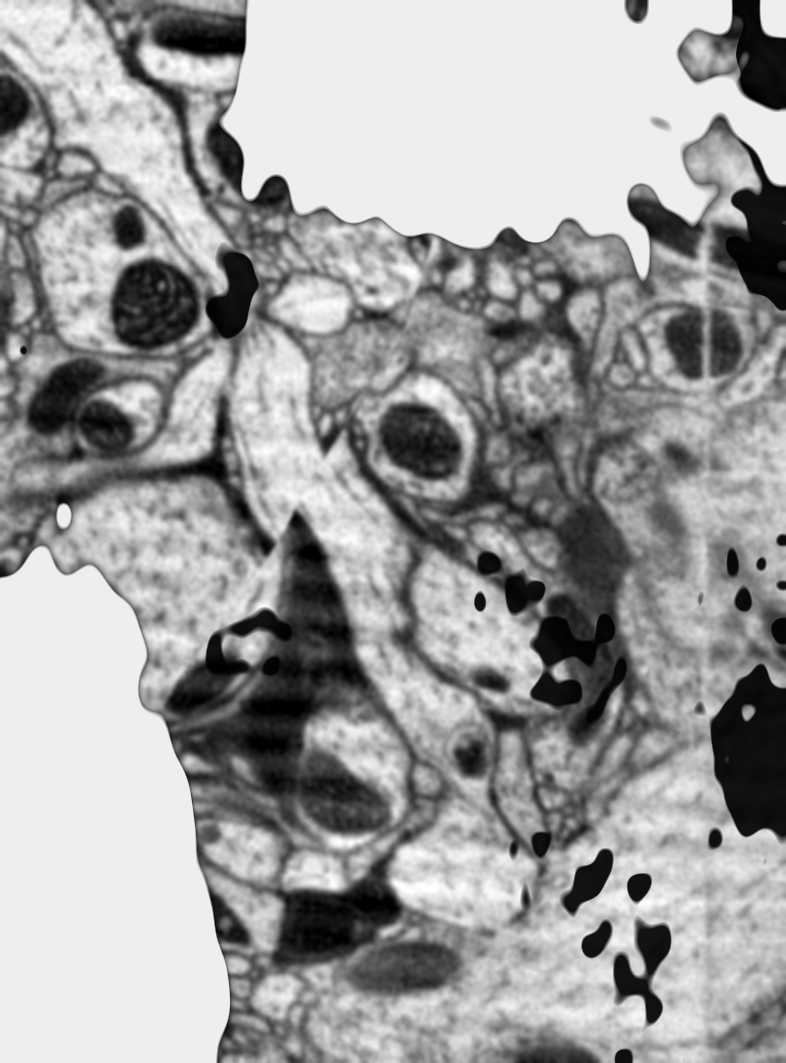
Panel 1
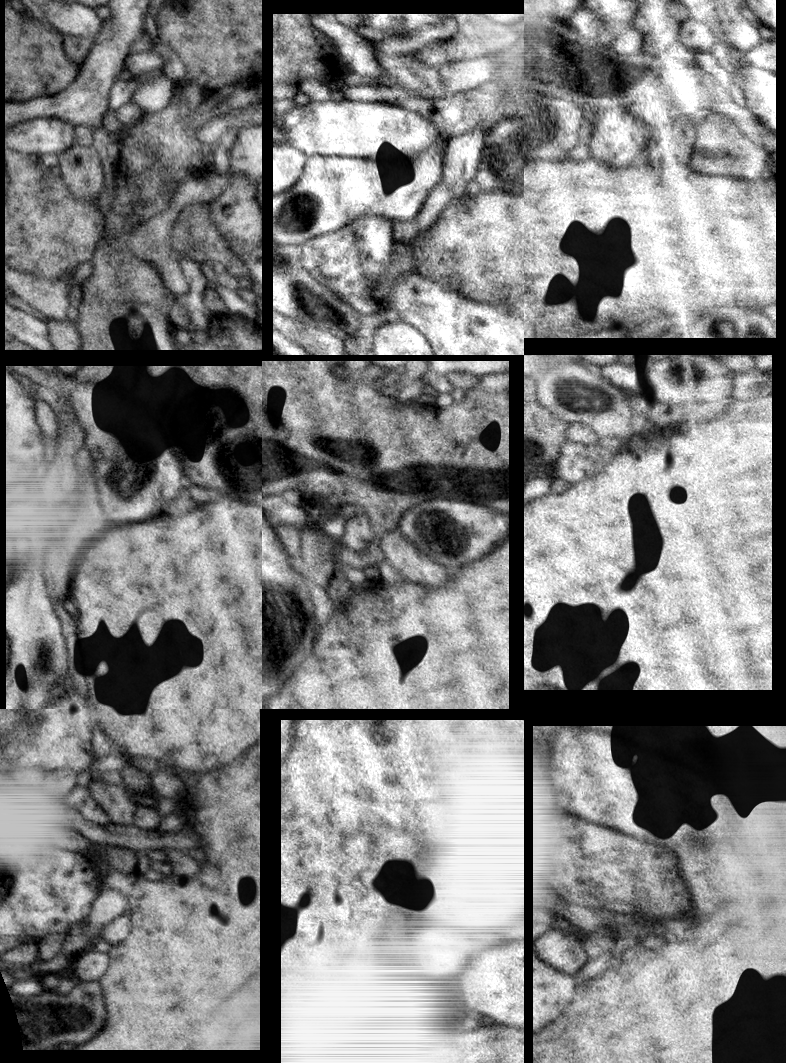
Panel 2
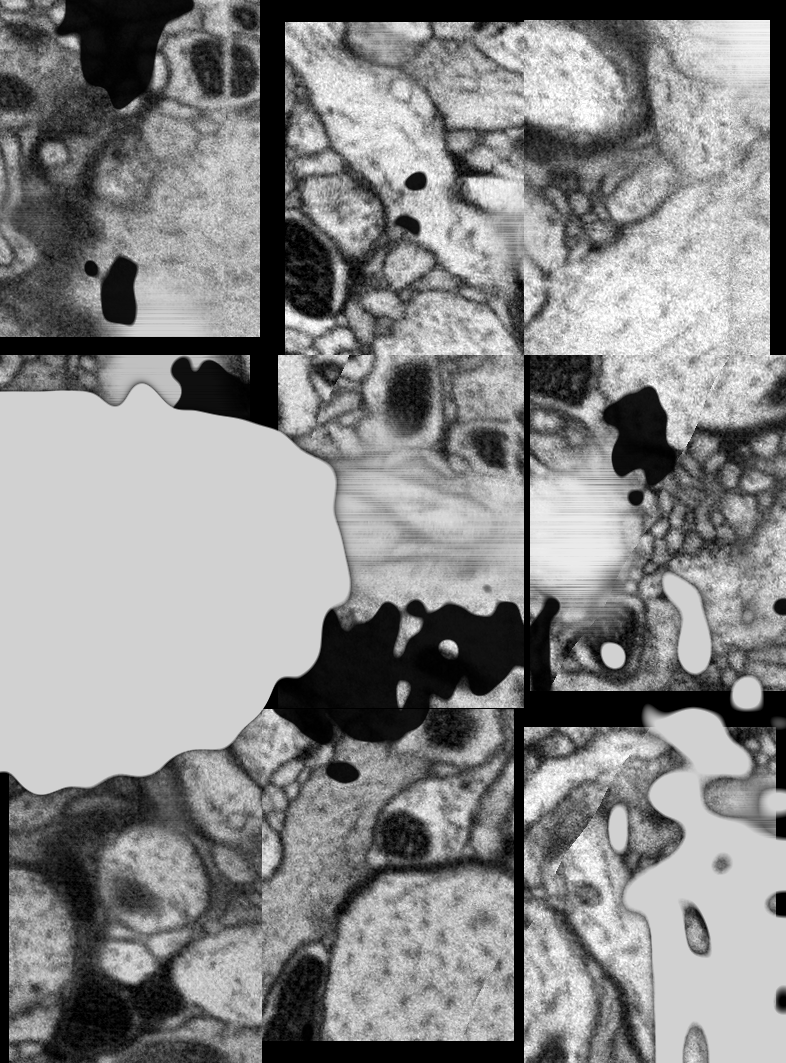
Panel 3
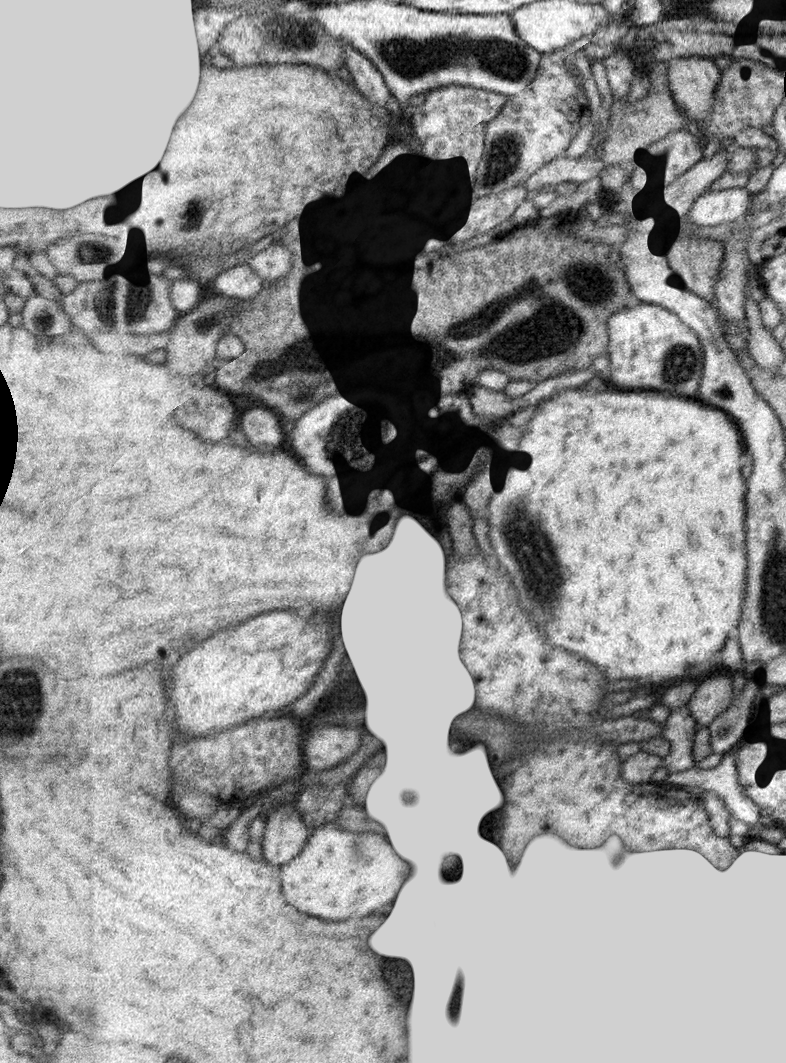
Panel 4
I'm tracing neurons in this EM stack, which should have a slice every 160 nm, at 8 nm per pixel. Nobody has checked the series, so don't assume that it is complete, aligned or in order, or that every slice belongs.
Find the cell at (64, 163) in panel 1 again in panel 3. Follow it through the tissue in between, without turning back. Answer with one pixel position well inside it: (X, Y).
(405, 263)

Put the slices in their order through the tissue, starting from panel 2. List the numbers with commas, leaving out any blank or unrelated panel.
2, 4, 3, 1

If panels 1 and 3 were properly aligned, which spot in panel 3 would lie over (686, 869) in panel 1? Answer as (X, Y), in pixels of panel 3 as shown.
(709, 275)

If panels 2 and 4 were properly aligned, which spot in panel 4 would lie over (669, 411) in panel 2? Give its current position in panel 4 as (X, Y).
(142, 335)

